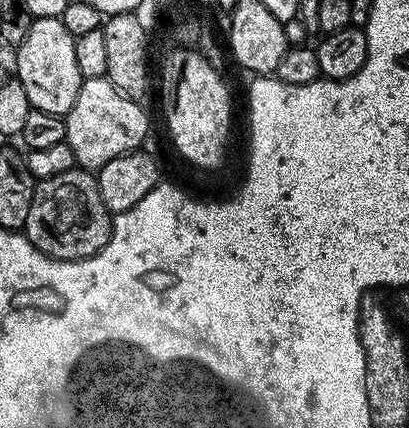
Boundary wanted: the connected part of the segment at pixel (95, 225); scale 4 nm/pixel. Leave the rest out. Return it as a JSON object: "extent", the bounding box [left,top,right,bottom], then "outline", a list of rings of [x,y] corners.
{"extent":[23,165,113,259],"outline":[[[77,165],[65,173],[57,173],[57,177],[36,182],[33,206],[29,209],[29,221],[25,221],[23,231],[27,240],[51,259],[88,259],[109,242],[112,226],[113,216],[109,209],[105,209],[105,201],[101,201],[101,189],[97,189],[95,175]]]}

